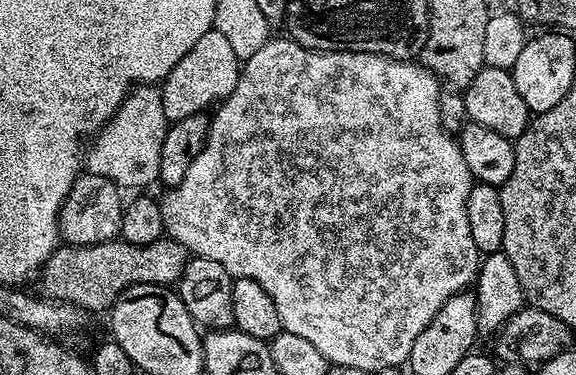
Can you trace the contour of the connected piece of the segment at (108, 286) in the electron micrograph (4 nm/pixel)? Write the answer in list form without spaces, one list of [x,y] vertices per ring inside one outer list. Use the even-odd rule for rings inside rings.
[[[162,237],[153,244],[138,246],[122,240],[99,243],[93,246],[71,246],[60,244],[49,256],[43,269],[37,275],[38,293],[54,302],[68,302],[85,308],[110,311],[119,301],[124,290],[130,286],[153,284],[174,287],[183,277],[189,261],[189,251],[172,238]]]

